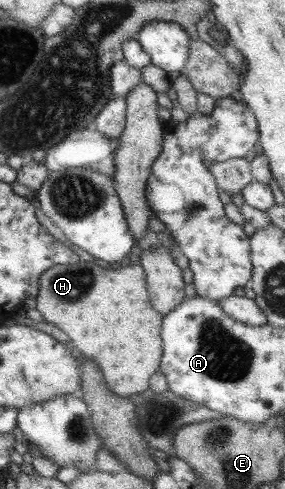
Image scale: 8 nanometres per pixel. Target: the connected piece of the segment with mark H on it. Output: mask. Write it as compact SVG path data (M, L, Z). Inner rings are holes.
M86 262L47 268L38 279L35 310L42 316L43 321L62 330L82 356L92 358L98 364L110 391L116 396L128 398L144 392L148 388L150 377L158 371L162 350L160 320L163 317L154 312L148 302L143 268L127 262L122 264L124 268L118 270L102 270L100 266Z

